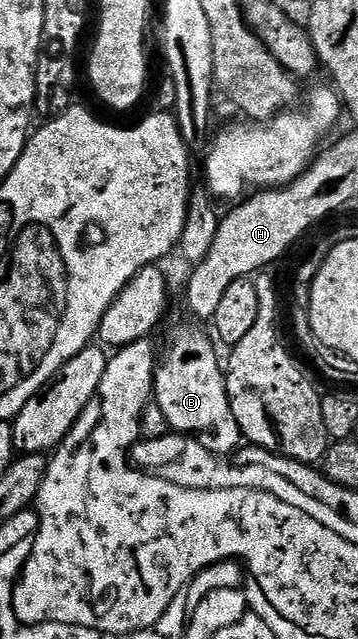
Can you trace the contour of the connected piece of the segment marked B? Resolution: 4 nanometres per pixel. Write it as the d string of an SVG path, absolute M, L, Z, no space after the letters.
M179 327L172 333L171 344L164 355L162 352L161 362L155 368L153 403L159 406L172 432L189 435L212 455L224 457L238 452L244 437L239 432L237 417L233 417L233 409L229 405L221 355L219 359L215 352L216 344L208 335L195 327Z

